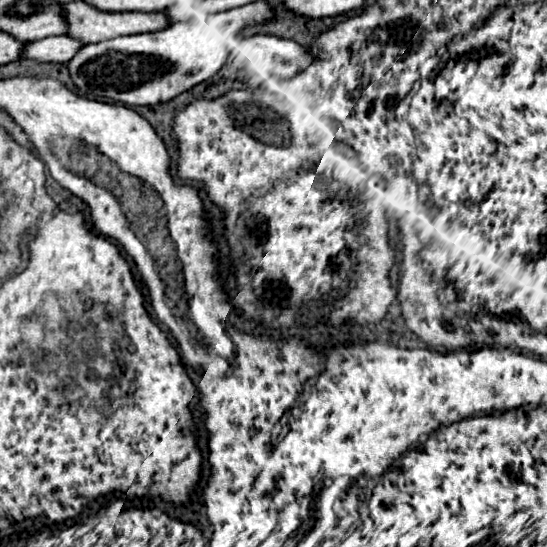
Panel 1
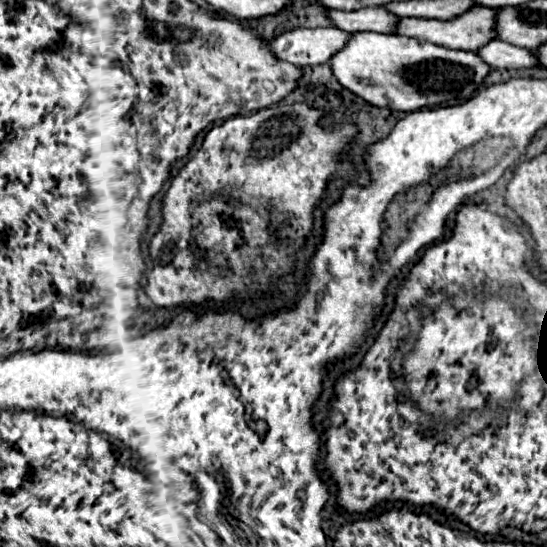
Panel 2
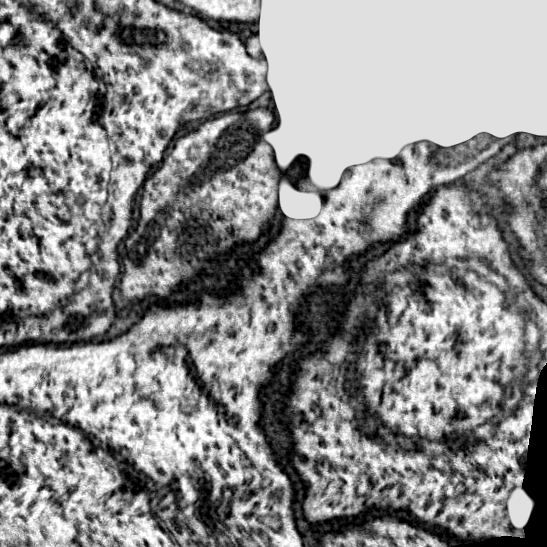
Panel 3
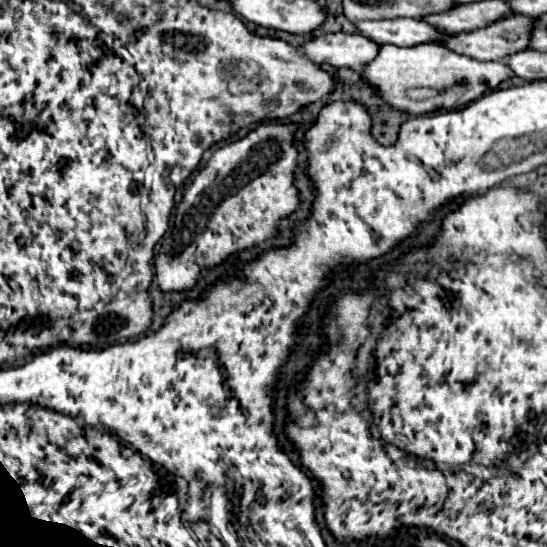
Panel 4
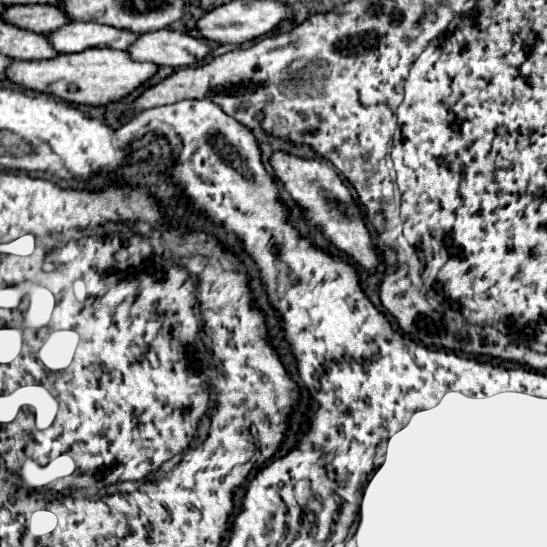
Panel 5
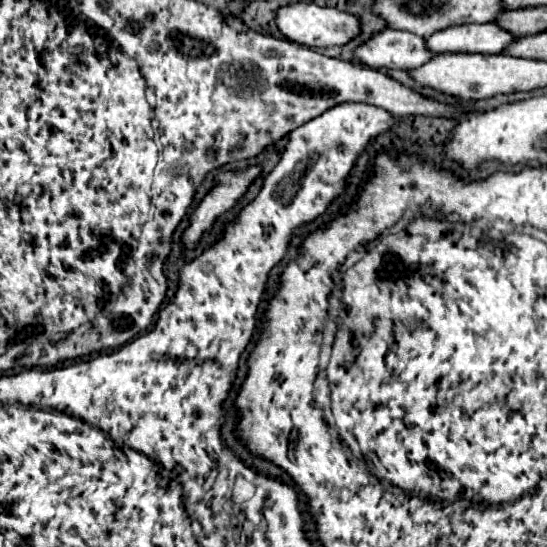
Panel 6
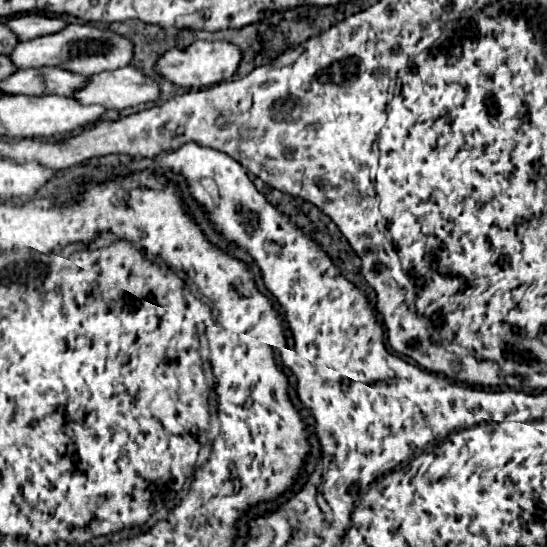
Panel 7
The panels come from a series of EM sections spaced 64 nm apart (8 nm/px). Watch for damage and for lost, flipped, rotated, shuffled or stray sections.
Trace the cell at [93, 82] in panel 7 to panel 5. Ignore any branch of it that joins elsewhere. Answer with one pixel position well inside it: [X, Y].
[165, 48]

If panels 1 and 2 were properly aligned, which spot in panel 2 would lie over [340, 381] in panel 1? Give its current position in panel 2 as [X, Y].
[195, 372]

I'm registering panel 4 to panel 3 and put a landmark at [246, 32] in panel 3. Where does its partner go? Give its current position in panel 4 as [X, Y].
[283, 37]

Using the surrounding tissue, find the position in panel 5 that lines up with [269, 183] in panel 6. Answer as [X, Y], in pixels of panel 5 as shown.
[277, 183]

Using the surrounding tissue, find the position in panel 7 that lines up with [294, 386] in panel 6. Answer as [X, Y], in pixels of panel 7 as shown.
[232, 411]

